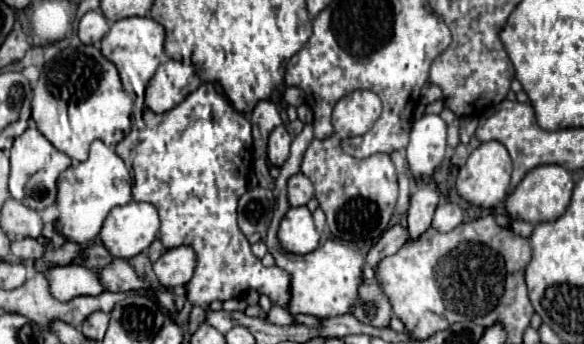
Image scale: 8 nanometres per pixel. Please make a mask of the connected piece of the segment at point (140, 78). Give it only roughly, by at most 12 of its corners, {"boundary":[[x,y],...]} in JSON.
{"boundary":[[124,18],[102,38],[136,106],[164,56],[162,24]]}

